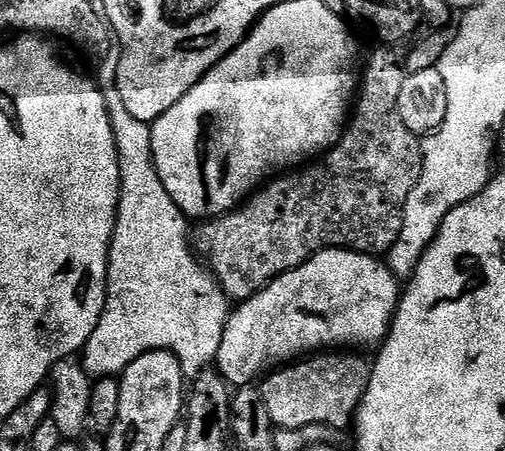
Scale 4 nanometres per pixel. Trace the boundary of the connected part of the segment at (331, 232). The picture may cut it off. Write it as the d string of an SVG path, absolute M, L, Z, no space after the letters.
M391 47L377 48L362 68L353 114L343 138L318 161L308 162L290 173L272 178L235 210L228 211L226 215L216 215L200 226L203 228L199 231L199 239L197 235L198 250L204 256L211 255L210 268L223 284L228 300L251 299L276 277L297 269L318 251L325 251L328 247L346 247L349 251L362 251L365 255L379 257L390 251L398 241L405 201L409 201L409 193L413 193L413 185L417 185L423 168L420 136L410 131L398 112L401 89L408 74L402 54L398 55Z

